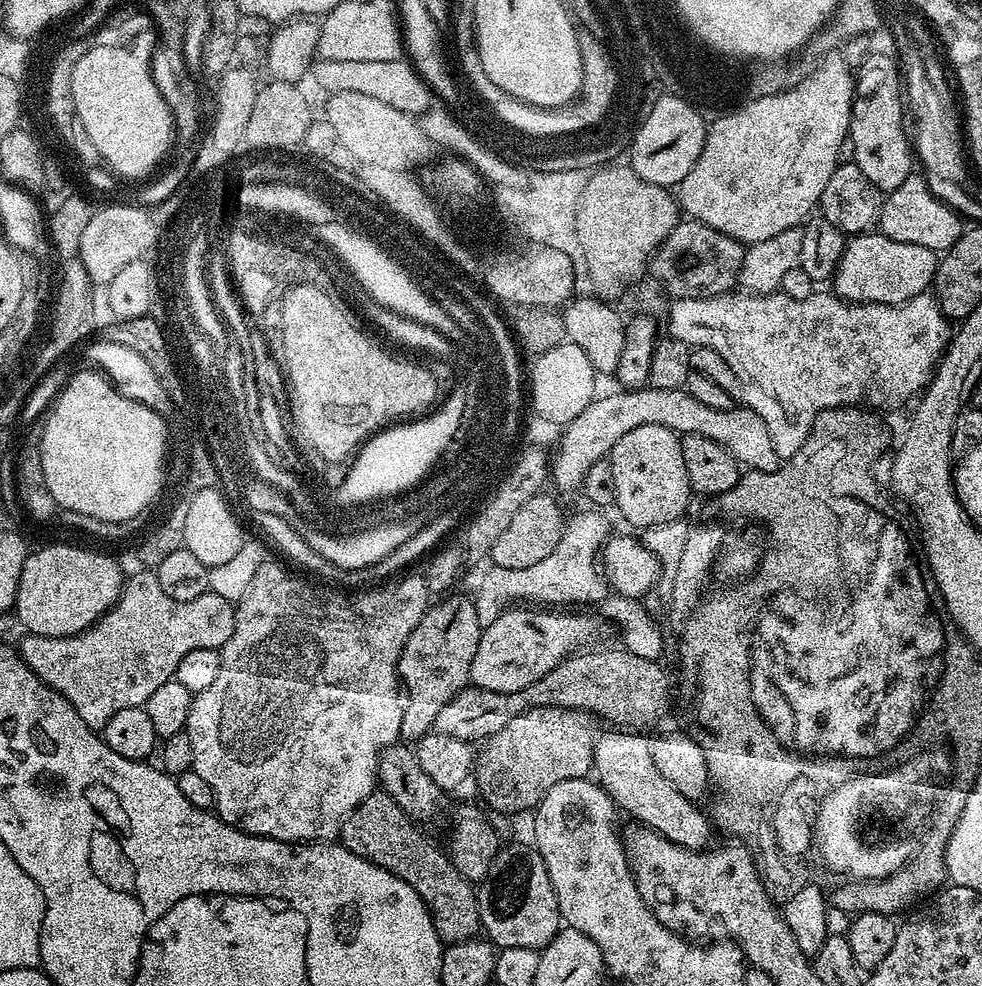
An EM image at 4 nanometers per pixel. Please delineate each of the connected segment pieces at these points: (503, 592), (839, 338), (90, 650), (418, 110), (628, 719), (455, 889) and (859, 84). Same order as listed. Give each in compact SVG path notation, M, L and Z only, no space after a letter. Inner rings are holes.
M603 511L580 512L565 523L561 538L549 556L523 569L500 566L489 554L478 557L462 576L465 593L472 596L473 604L482 626L488 625L513 604L552 606L560 604L597 605L607 593L608 584L599 566L600 551L609 532L608 520Z
M779 290L770 292L768 295L757 295L757 294L743 294L744 296L732 296L733 294L721 294L719 296L699 296L697 300L694 298L686 298L685 300L676 298L673 299L670 303L671 306L668 310L668 314L666 316L666 328L668 330L667 335L671 338L681 340L682 343L687 344L689 346L695 346L698 348L709 348L710 350L714 350L718 354L722 354L722 358L726 358L726 362L730 366L730 370L734 370L734 374L738 378L738 382L740 383L740 400L748 407L750 411L758 414L759 418L762 418L763 422L766 422L766 427L769 430L770 434L770 442L773 443L774 450L777 451L777 454L780 456L781 461L786 461L790 459L794 454L798 454L798 450L802 446L802 442L806 442L806 438L810 434L810 430L812 429L812 423L814 422L814 418L820 413L822 410L826 410L827 408L842 408L845 406L871 406L873 409L881 410L880 408L884 408L887 404L900 404L903 400L908 400L913 396L913 398L919 397L921 393L923 393L924 389L927 388L928 383L932 380L932 375L936 373L936 365L940 363L940 358L943 356L944 351L948 349L948 342L950 339L950 328L948 332L948 327L950 327L950 321L948 317L942 314L942 310L940 309L939 304L936 303L936 297L932 294L925 294L922 296L915 296L914 298L910 298L906 302L902 302L901 304L861 304L859 302L849 302L835 294L831 291L828 292L820 292L820 290L813 291L812 296L810 298L790 298L785 292L781 292Z
M139 570L129 575L120 591L120 597L108 613L101 616L91 628L79 632L76 636L50 638L49 636L25 635L24 641L18 644L20 657L30 666L32 673L43 684L50 686L74 706L78 718L86 722L93 730L102 730L118 710L142 708L144 703L162 686L162 682L173 679L178 670L178 662L190 654L190 650L221 649L224 643L234 634L236 605L233 601L222 598L217 592L206 591L190 602L178 602L170 598L162 586L158 586L155 571Z
M318 58L309 65L308 76L327 95L338 93L365 94L369 95L370 98L377 98L378 102L382 102L383 105L419 116L428 112L431 107L431 89L410 62L402 58L394 62L335 61Z
M620 646L605 652L590 651L581 650L565 657L549 673L516 693L463 688L438 714L435 731L445 732L450 738L484 742L531 708L578 708L597 717L605 716L612 723L609 725L624 730L648 730L644 728L654 727L667 714L668 676L657 661L640 658Z
M377 790L348 815L340 827L338 840L358 858L366 858L374 866L402 878L402 882L406 882L406 886L410 886L428 907L434 930L445 945L479 937L482 932L480 902L473 881L458 874L451 855L441 845L440 849L431 844L418 829L390 794Z
M868 56L861 62L855 82L856 98L852 101L848 127L851 159L881 193L887 194L902 186L902 182L906 182L906 178L914 172L912 148L908 145L908 132L904 129L906 100L902 95L902 72L897 61L895 64L888 56Z

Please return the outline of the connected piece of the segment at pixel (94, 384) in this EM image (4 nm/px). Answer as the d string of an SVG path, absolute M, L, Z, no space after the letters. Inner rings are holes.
M92 371L69 375L66 385L60 389L47 413L48 425L38 437L42 474L46 474L46 486L50 486L50 494L54 494L61 509L121 523L139 517L140 511L160 492L166 460L162 450L166 420L154 409L124 397L108 376Z

